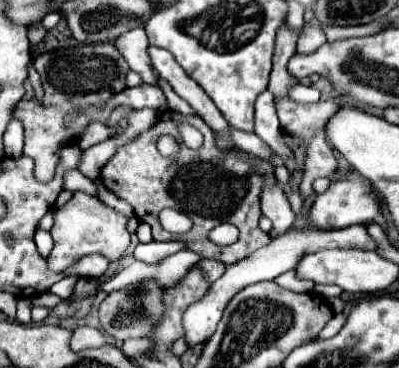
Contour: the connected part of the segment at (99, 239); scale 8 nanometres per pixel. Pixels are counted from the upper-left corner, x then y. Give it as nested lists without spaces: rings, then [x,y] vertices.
[[[74,191],[72,199],[62,209],[54,211],[54,227],[50,229],[54,239],[54,249],[48,255],[48,267],[52,271],[66,271],[72,267],[76,259],[88,253],[100,253],[110,261],[118,261],[130,245],[130,233],[126,231],[126,221],[128,221],[126,215],[104,205],[94,195],[88,195],[84,191]]]

